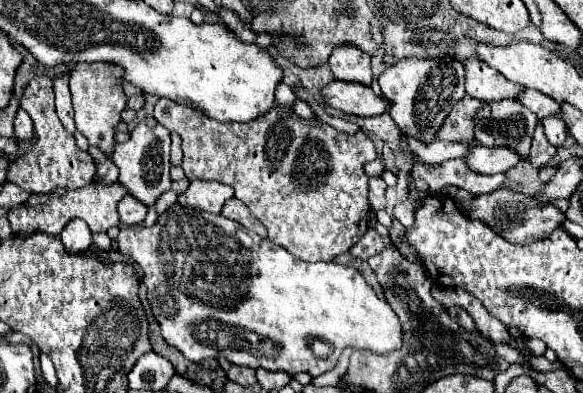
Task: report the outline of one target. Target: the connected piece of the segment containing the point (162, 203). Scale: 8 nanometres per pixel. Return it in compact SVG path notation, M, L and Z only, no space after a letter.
M167 191L167 193L163 193L157 201L155 201L155 205L149 209L149 213L147 213L147 219L143 221L143 225L147 225L147 227L151 227L151 225L155 225L155 221L157 221L157 217L165 211L165 209L169 209L171 205L175 205L177 203L177 193L175 191Z

